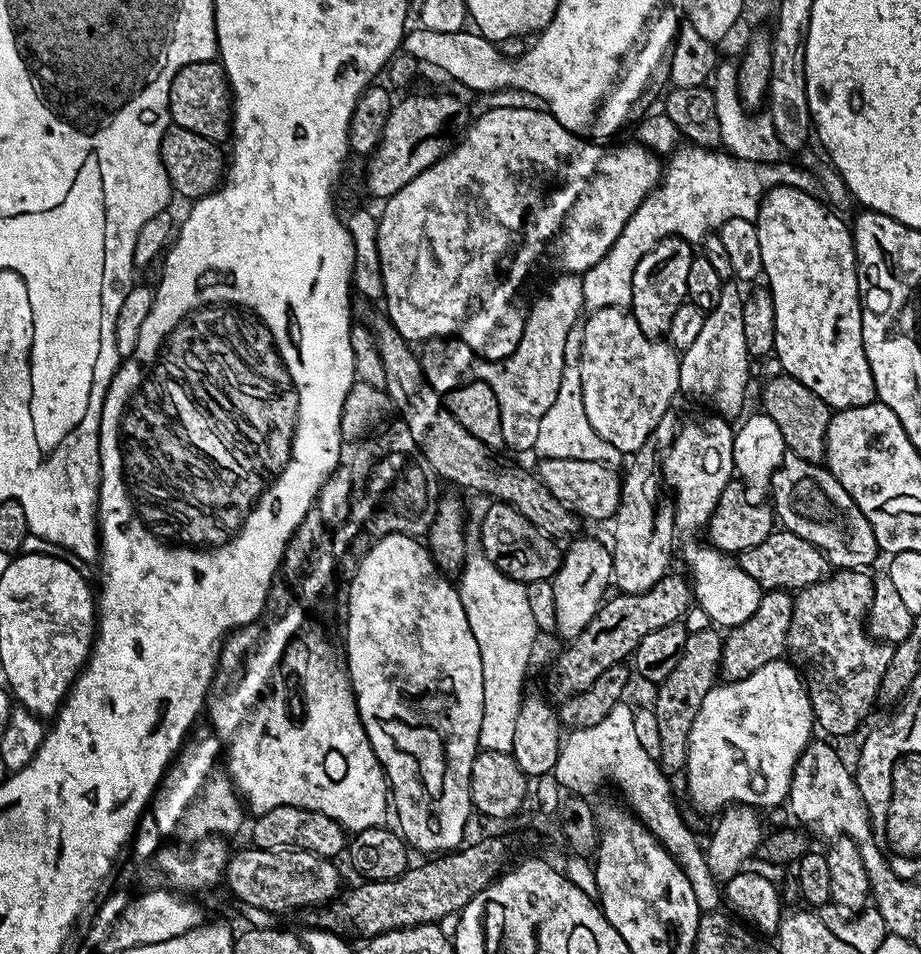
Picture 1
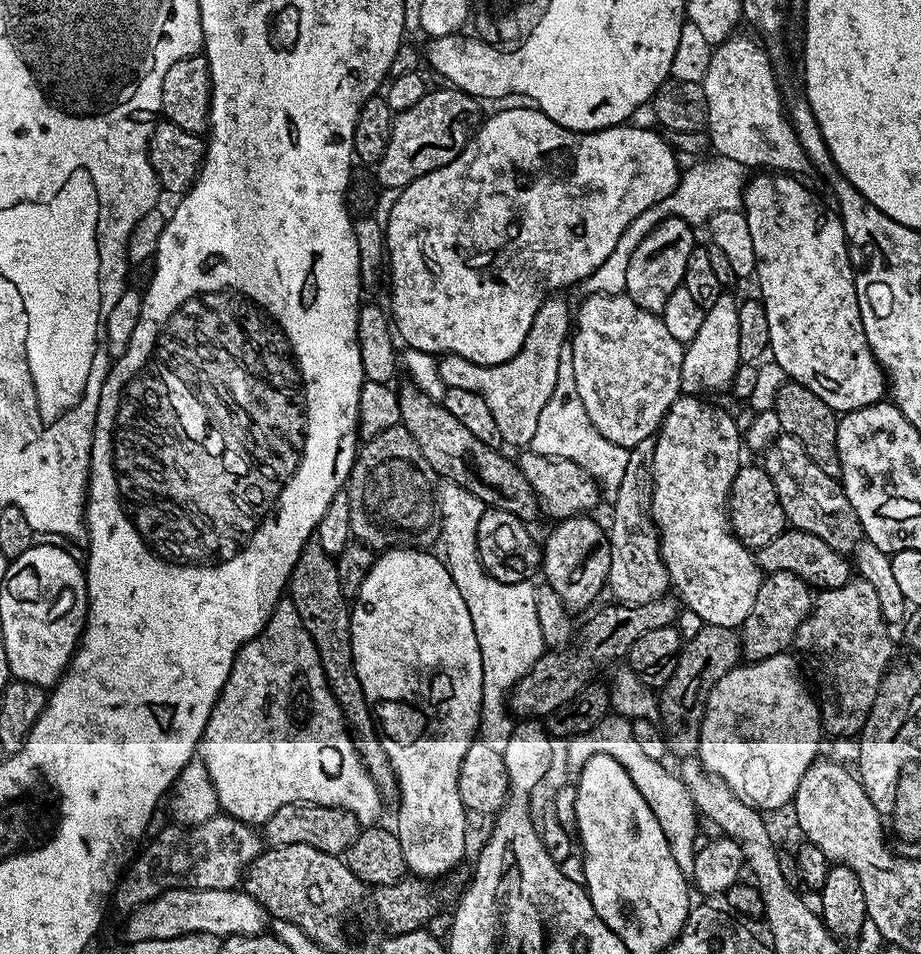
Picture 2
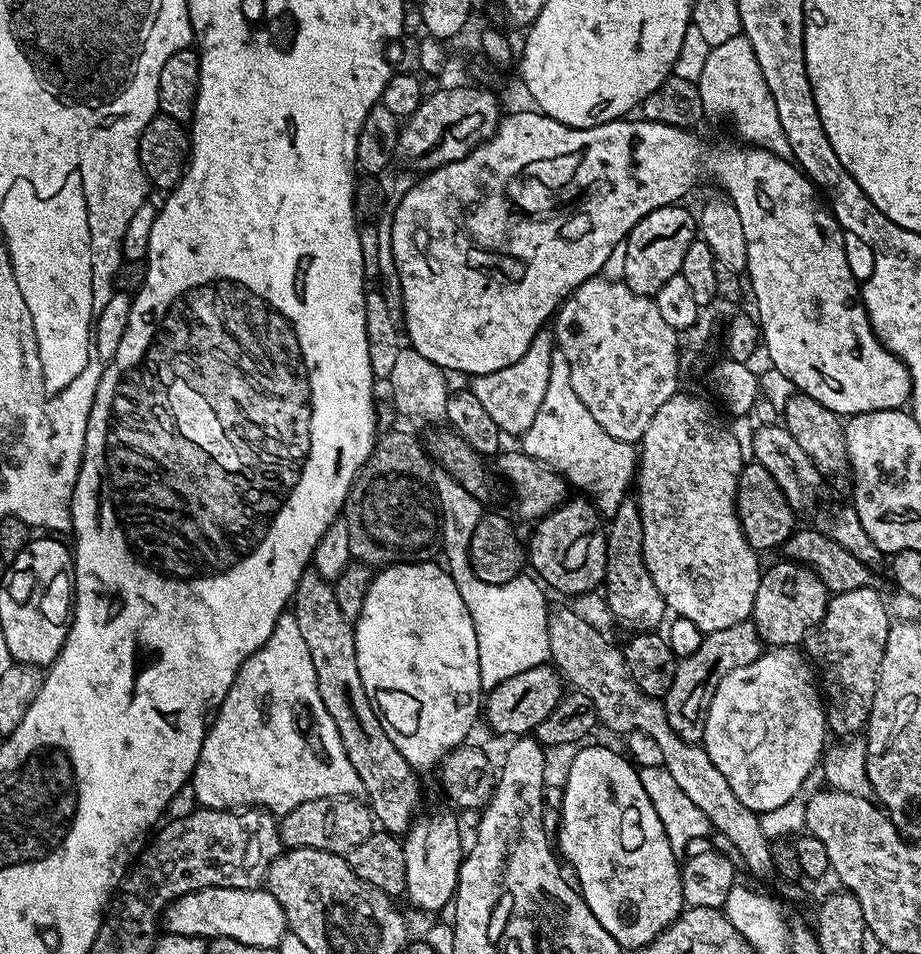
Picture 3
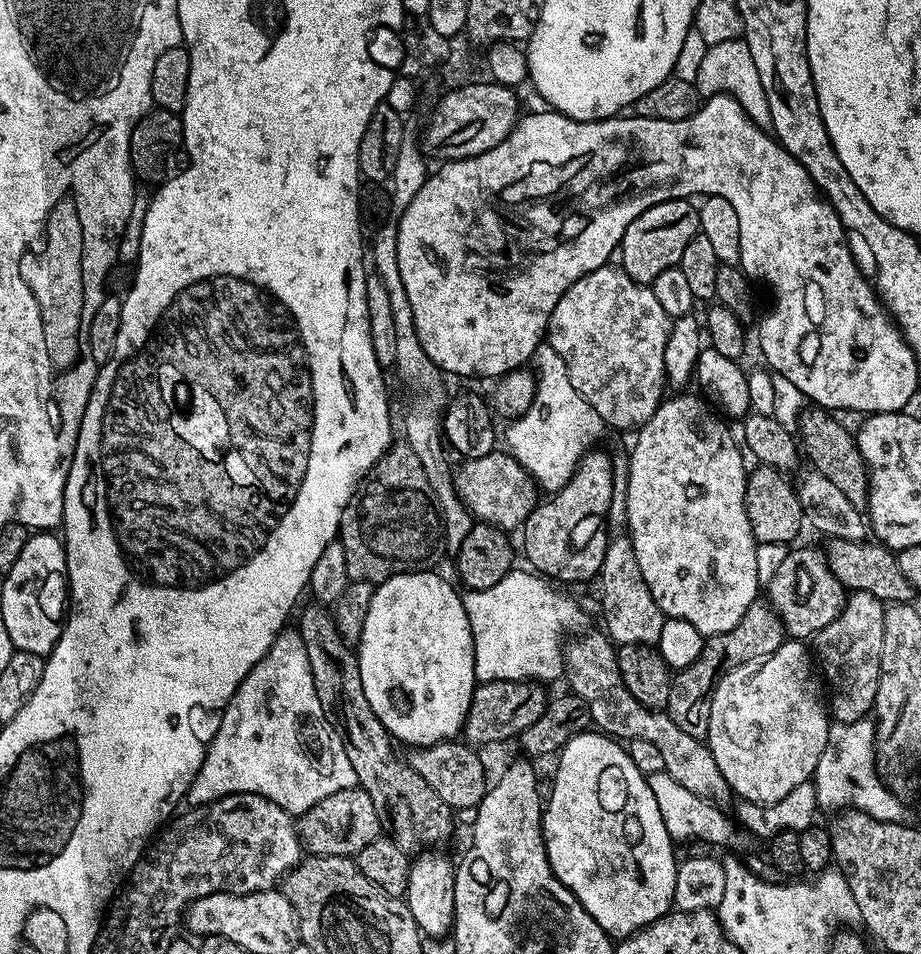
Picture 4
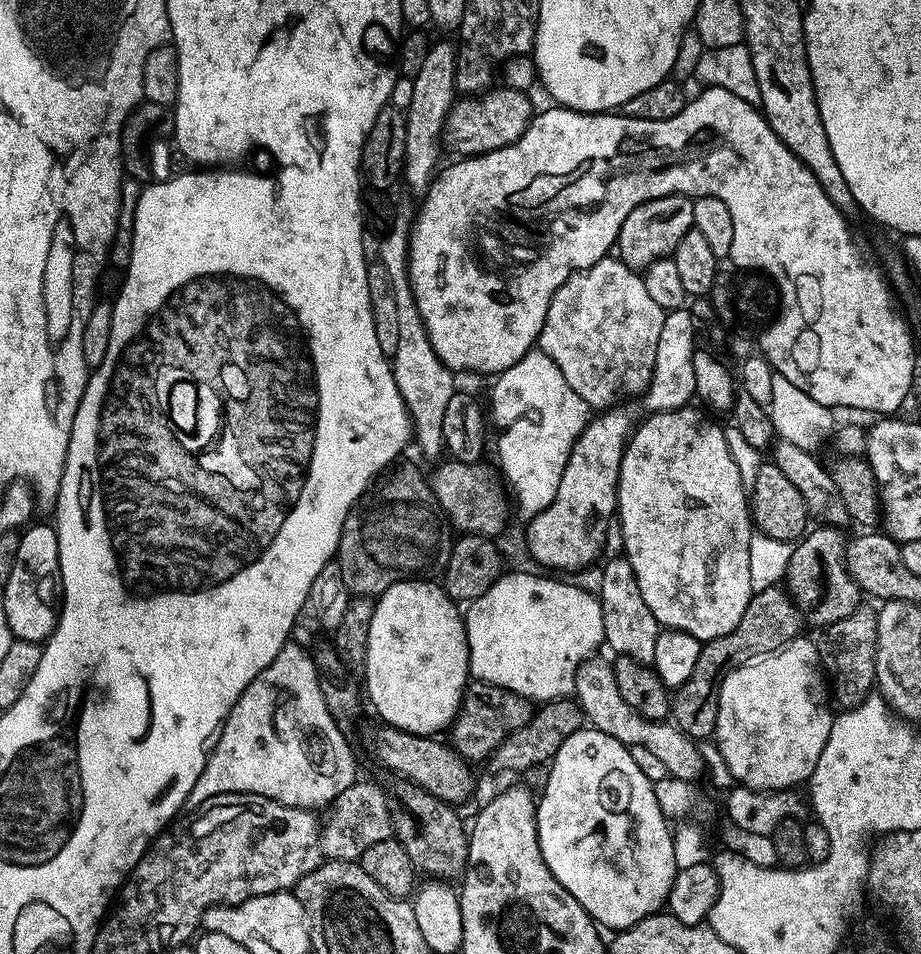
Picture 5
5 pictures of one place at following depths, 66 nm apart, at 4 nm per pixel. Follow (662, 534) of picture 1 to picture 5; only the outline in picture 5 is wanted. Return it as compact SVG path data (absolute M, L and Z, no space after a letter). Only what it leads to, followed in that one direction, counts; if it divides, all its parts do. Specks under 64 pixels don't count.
M616 554L609 564L603 565L602 586L598 599L602 606L602 622L604 623L604 644L613 648L616 656L629 656L639 660L641 664L651 665L654 658L654 642L662 631L660 623L650 614L650 606L646 606L642 598L642 590L638 590L638 578L634 578L634 566Z

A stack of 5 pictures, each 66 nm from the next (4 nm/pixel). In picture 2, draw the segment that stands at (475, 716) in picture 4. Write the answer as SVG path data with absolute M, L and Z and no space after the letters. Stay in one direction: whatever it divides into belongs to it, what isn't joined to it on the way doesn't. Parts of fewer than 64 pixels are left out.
M665 594L654 602L645 604L608 602L605 608L599 608L597 607L597 612L585 622L584 629L579 629L575 643L577 646L572 654L567 656L568 652L564 650L545 651L516 683L510 693L510 708L515 715L517 712L517 717L547 718L562 706L566 706L566 702L573 700L586 687L586 682L591 681L588 679L599 668L623 661L630 646L634 646L634 642L638 642L642 634L672 624L678 612L678 600L675 595Z

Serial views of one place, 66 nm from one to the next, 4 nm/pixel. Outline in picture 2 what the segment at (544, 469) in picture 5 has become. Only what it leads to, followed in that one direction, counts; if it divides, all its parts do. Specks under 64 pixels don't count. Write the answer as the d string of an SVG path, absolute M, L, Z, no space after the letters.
M566 350L558 362L558 382L554 386L554 394L550 394L550 402L546 402L542 414L538 414L538 430L534 430L530 448L543 456L566 458L582 466L608 494L616 493L622 474L626 474L629 449L602 438L594 422L590 422L590 414L586 414L586 406L582 406L582 398L578 395L571 351Z

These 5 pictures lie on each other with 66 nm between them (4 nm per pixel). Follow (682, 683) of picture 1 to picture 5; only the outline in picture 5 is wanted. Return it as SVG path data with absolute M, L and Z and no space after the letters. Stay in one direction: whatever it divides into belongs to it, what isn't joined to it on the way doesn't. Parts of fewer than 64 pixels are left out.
M783 587L767 588L755 593L746 606L746 614L742 614L742 622L738 622L730 634L722 634L722 638L707 641L698 654L694 674L690 674L681 688L675 689L671 715L676 727L697 742L707 741L716 731L718 694L724 676L765 653L779 651L784 644L801 635L800 624L802 613Z

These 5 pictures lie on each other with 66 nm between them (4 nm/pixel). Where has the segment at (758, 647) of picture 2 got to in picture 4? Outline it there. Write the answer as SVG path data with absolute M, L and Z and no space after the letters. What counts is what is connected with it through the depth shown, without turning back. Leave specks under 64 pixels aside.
M793 547L782 558L782 566L774 573L774 578L766 586L766 600L772 605L777 618L784 623L784 631L793 640L807 641L817 634L844 608L846 589L828 569L828 557L816 548Z

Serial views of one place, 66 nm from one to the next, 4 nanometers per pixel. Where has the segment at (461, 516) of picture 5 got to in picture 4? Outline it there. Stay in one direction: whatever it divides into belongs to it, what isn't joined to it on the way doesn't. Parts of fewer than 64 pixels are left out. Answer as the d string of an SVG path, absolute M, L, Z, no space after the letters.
M497 450L482 458L464 460L461 465L461 468L455 469L452 481L460 501L479 523L493 524L496 528L505 530L519 529L525 518L535 510L538 503L538 485L511 452Z

